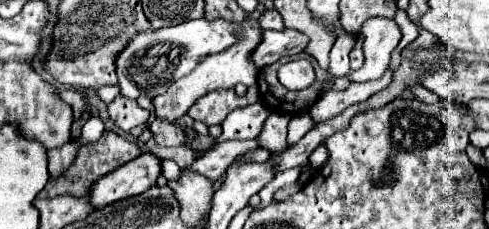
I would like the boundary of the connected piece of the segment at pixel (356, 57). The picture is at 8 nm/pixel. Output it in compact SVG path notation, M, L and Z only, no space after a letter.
M356 37L356 43L354 43L354 47L352 47L352 51L350 51L350 67L352 69L360 69L362 64L364 63L364 55L362 52L362 44L363 37Z

